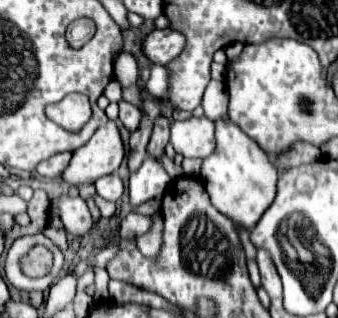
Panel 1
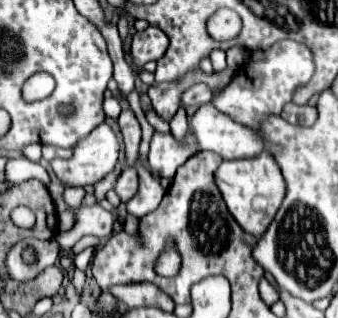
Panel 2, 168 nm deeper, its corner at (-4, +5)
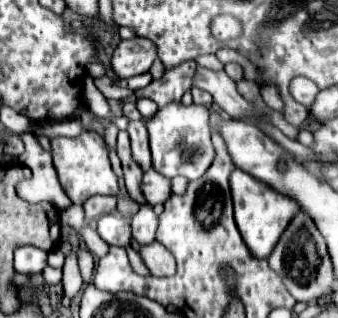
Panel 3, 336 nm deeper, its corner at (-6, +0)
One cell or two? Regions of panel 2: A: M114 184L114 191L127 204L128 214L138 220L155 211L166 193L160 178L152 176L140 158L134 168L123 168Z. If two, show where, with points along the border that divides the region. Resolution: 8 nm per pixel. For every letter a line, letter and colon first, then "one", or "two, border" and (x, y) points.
A: two, border (133, 168), (139, 177), (138, 187), (126, 203)

